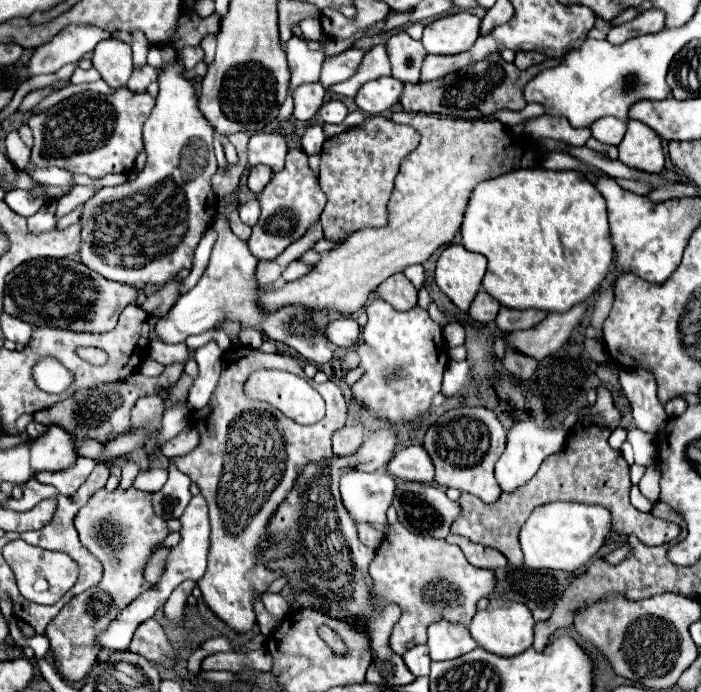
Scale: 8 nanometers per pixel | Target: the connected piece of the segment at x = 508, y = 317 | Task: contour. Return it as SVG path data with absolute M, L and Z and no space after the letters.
M501 308L499 316L497 316L497 326L503 332L515 332L515 330L529 330L533 326L537 326L543 318L547 316L547 312L543 310L513 310L513 308Z

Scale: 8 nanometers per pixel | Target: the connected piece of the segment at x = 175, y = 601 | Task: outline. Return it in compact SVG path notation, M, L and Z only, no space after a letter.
M185 580L183 584L179 584L173 594L169 596L169 600L165 602L163 610L165 610L165 616L173 622L181 622L183 620L183 610L185 610L185 604L187 604L187 596L191 594L191 590L195 588L195 582L193 580Z

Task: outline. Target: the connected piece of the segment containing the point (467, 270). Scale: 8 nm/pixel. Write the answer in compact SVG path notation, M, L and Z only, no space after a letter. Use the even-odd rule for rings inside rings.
M449 244L437 260L435 282L459 310L467 312L481 288L485 270L487 258L483 254L469 252L461 244Z

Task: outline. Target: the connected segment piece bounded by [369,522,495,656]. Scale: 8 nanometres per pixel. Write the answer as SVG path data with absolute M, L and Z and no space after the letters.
M399 522L375 552L369 576L373 580L373 598L381 606L397 604L401 608L401 618L389 636L393 640L393 652L399 656L425 642L425 632L431 622L445 618L449 622L469 624L475 614L477 600L495 590L495 574L491 570L473 568L459 546L449 544L447 540L413 534Z

